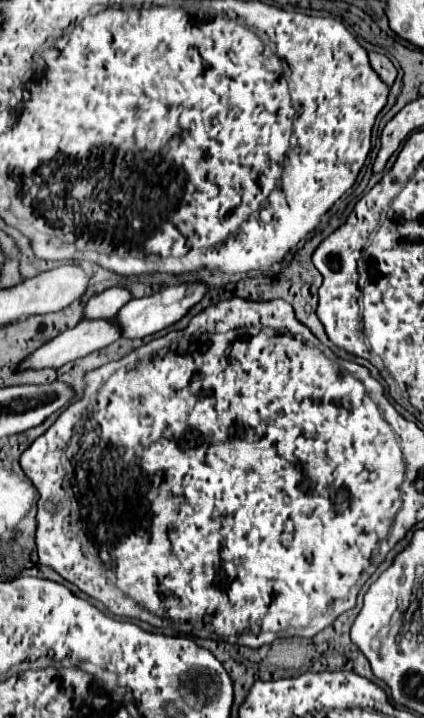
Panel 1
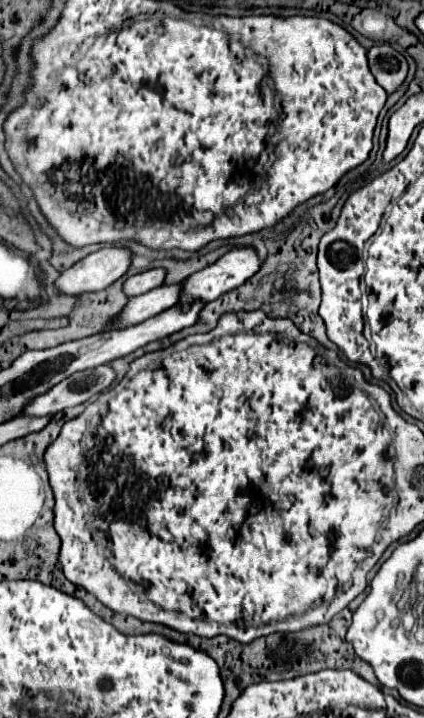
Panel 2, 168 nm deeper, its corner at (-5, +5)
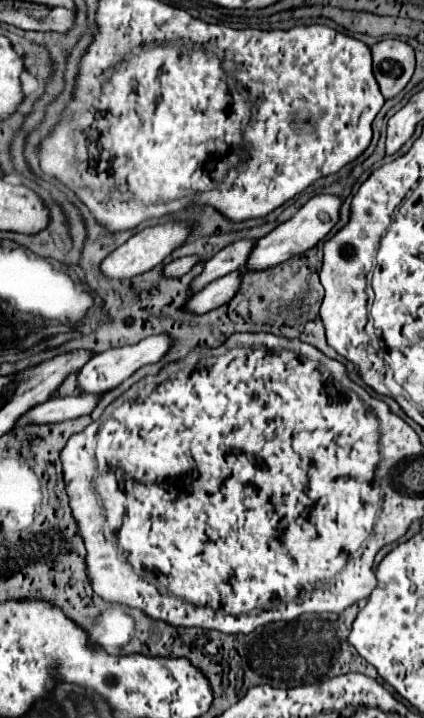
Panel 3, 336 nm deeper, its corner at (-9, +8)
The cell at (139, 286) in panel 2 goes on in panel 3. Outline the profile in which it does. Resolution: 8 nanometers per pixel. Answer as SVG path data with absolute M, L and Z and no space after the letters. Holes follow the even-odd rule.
M186 256L186 258L178 258L178 260L172 260L164 266L164 276L168 278L180 278L184 276L194 264L198 262L196 256Z

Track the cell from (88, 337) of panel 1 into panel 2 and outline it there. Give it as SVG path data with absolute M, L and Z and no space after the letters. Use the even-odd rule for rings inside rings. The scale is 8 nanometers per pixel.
M184 283L162 285L162 287L156 287L156 289L140 295L140 297L132 297L128 301L128 307L124 309L124 315L120 315L120 319L110 329L124 329L126 325L142 323L142 321L162 313L164 309L174 307L180 301L182 287L184 287Z

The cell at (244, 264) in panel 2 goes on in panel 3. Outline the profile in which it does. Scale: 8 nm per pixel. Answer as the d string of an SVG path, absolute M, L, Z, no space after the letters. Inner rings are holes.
M316 196L316 198L308 200L288 222L278 224L268 236L260 238L254 244L254 248L248 254L248 260L240 272L244 274L244 272L248 272L248 268L252 268L256 272L260 272L260 268L272 268L272 266L296 256L296 254L306 252L308 248L316 246L330 232L330 228L338 222L340 206L342 206L342 200L336 196Z

